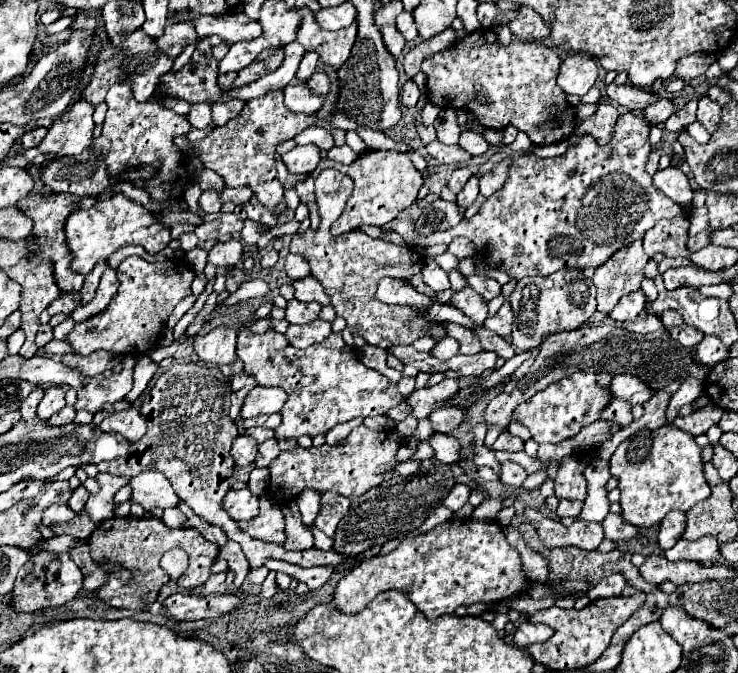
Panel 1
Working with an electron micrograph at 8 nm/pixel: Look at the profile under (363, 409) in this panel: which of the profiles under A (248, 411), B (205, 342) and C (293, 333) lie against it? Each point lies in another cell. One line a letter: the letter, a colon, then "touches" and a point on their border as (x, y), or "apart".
A: touches (279, 387)
B: touches (235, 344)
C: touches (306, 347)

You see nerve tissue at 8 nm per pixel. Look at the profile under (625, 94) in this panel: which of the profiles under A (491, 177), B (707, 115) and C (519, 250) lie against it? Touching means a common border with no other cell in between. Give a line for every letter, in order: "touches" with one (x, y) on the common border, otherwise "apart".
A: apart
B: apart
C: touches (631, 111)

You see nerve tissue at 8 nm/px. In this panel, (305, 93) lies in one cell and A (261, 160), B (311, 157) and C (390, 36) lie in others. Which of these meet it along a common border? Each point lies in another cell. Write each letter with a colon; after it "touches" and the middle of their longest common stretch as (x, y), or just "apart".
A: touches (291, 109)
B: apart
C: apart

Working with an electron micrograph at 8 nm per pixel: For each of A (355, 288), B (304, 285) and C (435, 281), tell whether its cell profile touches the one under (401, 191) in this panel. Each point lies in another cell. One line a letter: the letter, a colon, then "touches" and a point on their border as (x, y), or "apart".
A: touches (341, 234)
B: apart
C: apart

